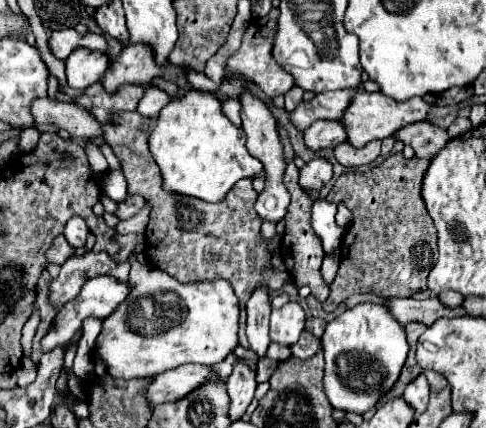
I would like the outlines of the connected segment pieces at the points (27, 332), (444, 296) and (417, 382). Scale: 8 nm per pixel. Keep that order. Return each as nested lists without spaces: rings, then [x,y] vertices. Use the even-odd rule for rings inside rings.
[[[33,304],[33,312],[29,320],[25,323],[22,329],[21,346],[23,346],[23,352],[27,358],[31,358],[31,342],[35,335],[38,324],[40,323],[40,312]]]
[[[447,290],[447,292],[441,292],[441,294],[439,294],[439,300],[441,300],[441,304],[447,306],[447,308],[457,308],[457,306],[461,306],[463,296],[457,294],[457,292],[453,292],[453,290]]]
[[[421,372],[403,392],[403,398],[415,408],[415,412],[423,412],[429,402],[429,382],[425,382],[425,374]]]

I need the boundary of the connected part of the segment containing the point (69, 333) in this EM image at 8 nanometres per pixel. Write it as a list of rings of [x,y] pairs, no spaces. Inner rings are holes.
[[[97,276],[97,278],[91,278],[83,284],[81,292],[77,294],[77,298],[73,298],[69,304],[65,304],[57,316],[53,318],[47,334],[41,338],[41,352],[47,354],[49,350],[55,350],[57,346],[69,346],[69,342],[73,340],[73,336],[81,330],[83,326],[83,320],[85,318],[107,318],[123,300],[125,296],[129,294],[129,284],[127,282],[119,282],[115,278],[109,278],[109,276]]]

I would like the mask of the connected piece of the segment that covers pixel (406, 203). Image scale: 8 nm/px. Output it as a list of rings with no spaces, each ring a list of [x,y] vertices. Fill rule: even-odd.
[[[397,152],[391,154],[383,164],[367,172],[345,172],[337,178],[331,192],[327,194],[327,200],[345,202],[345,206],[353,212],[353,220],[343,234],[339,270],[331,284],[331,294],[323,304],[327,312],[333,312],[343,300],[347,300],[351,294],[357,292],[371,292],[381,298],[391,298],[391,296],[409,298],[415,292],[427,290],[427,274],[437,262],[437,230],[433,226],[433,220],[429,218],[429,212],[421,196],[421,182],[427,166],[429,160],[423,158],[407,160],[401,152]]]

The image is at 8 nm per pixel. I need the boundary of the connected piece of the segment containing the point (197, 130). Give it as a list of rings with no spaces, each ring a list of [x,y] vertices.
[[[189,90],[183,98],[169,102],[157,118],[157,126],[153,126],[149,136],[149,150],[161,168],[163,174],[163,186],[169,192],[179,192],[185,196],[195,196],[205,202],[219,202],[239,180],[243,178],[255,178],[257,174],[263,174],[261,160],[251,158],[249,150],[245,148],[245,132],[241,126],[235,126],[221,110],[221,102],[213,92],[201,92],[201,90]]]

